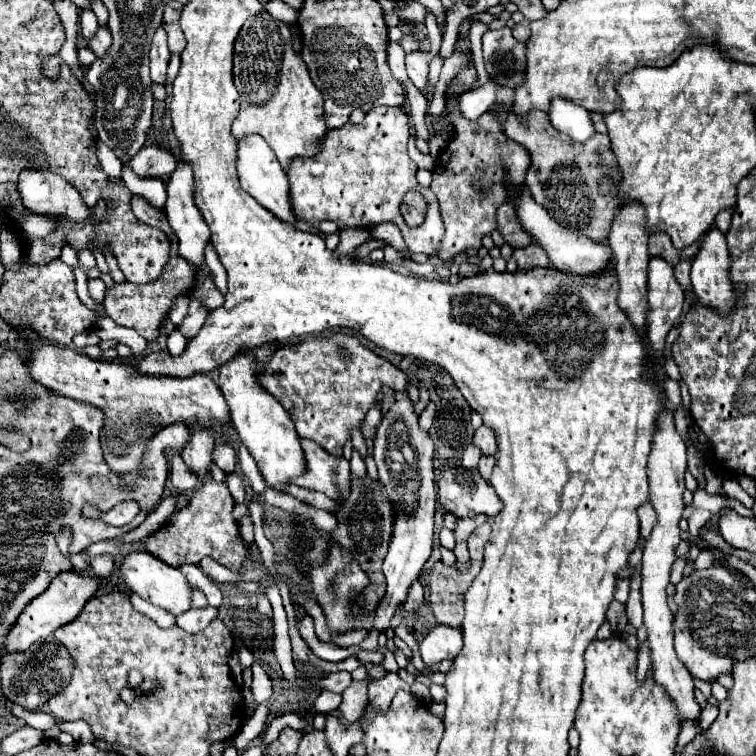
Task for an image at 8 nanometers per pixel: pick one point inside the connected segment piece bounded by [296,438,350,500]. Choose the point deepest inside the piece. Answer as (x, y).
(331, 475)

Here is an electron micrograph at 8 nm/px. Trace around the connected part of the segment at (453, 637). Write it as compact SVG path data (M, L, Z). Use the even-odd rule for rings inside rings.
M436 624L420 642L422 660L430 664L440 664L444 658L454 658L462 648L462 630L446 624Z

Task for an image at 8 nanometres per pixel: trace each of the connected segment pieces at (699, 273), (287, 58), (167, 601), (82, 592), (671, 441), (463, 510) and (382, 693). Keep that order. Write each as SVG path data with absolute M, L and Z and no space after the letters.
M716 226L700 240L696 258L692 258L690 280L700 302L716 306L716 310L730 310L734 306L732 284L728 282L728 246Z
M268 10L250 16L236 38L234 84L242 96L240 112L232 122L234 138L260 134L284 170L288 170L292 158L316 154L328 130L322 116L322 94L314 86L302 56L292 46L290 26L272 18Z
M134 550L130 554L126 554L118 566L118 574L122 578L122 582L140 598L148 600L154 606L166 608L172 614L182 614L184 610L190 608L190 584L186 582L186 578L182 576L182 572L166 562L162 562L160 558L152 556L146 550Z
M62 572L58 574L50 586L46 588L46 592L42 592L40 596L36 596L18 616L18 620L10 626L10 630L4 636L4 650L6 652L26 652L30 650L38 640L50 636L58 626L72 622L72 618L76 618L80 614L80 608L84 608L84 602L88 598L92 598L98 590L98 580L94 578L86 578L80 576L78 572Z
M664 408L658 418L658 434L654 434L654 444L648 460L648 482L650 482L650 504L658 512L658 522L644 544L642 556L642 606L644 606L644 626L648 630L648 646L650 646L650 672L656 684L660 684L668 698L674 702L680 714L680 722L694 720L700 722L700 704L694 698L694 680L684 670L684 664L676 658L672 646L672 610L666 604L666 586L670 582L670 568L676 560L676 546L680 544L680 528L678 522L684 510L684 472L686 472L686 444L674 428L674 418Z
M444 470L440 474L438 502L458 518L472 518L482 512L494 516L500 512L500 498L492 486L486 484L480 474L464 470Z
M388 672L386 676L372 680L368 684L368 706L366 706L366 716L372 710L386 710L396 694L398 688L410 690L410 686L396 674L396 672Z

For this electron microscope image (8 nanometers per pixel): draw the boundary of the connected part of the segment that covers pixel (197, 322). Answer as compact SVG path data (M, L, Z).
M192 298L190 300L190 308L188 308L188 314L186 314L184 322L178 326L178 330L186 338L192 338L192 334L196 334L196 330L200 330L200 326L208 318L208 314L210 314L210 310L198 298Z

